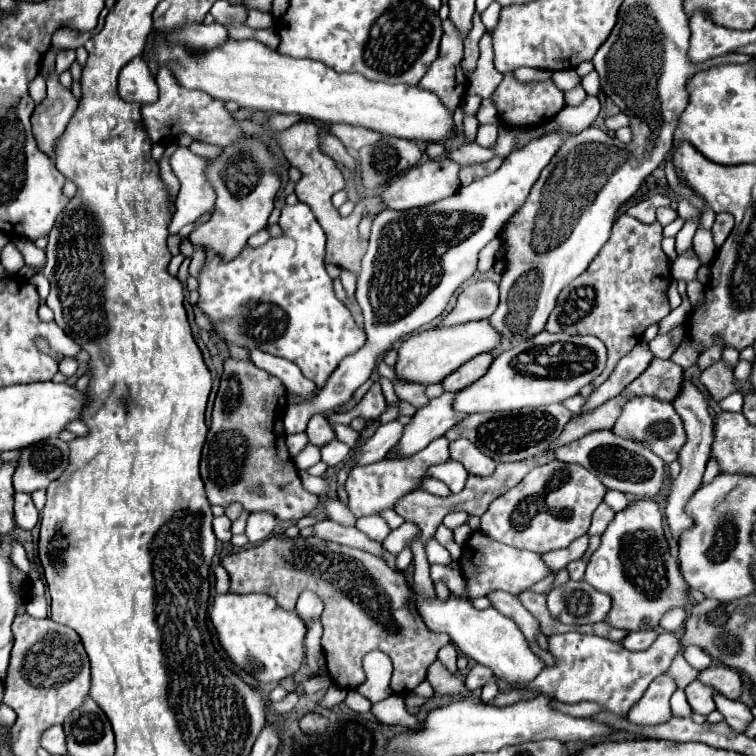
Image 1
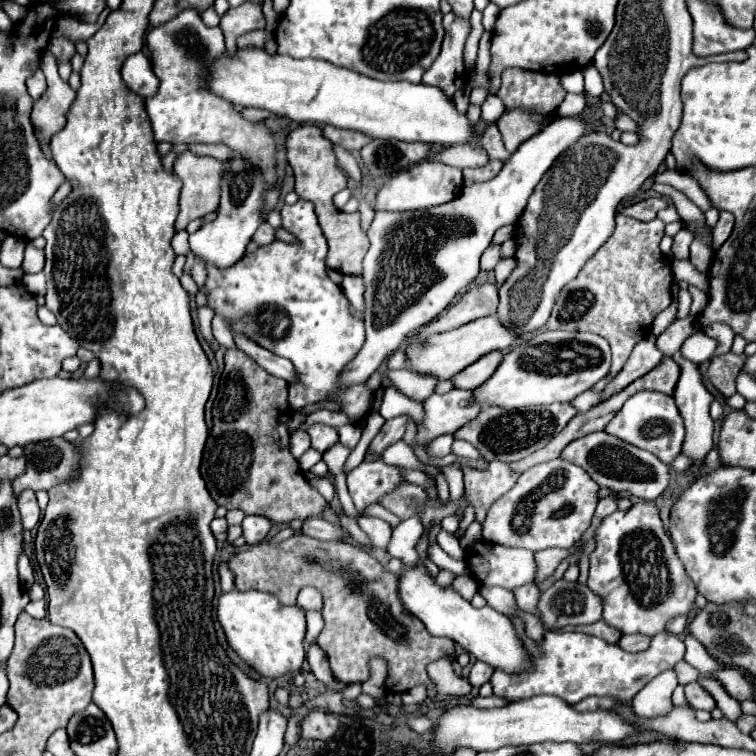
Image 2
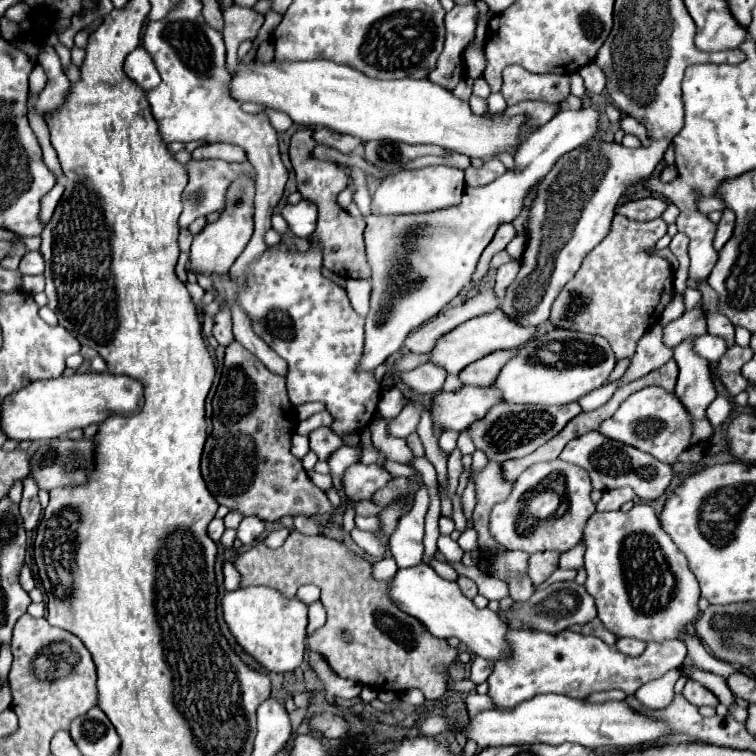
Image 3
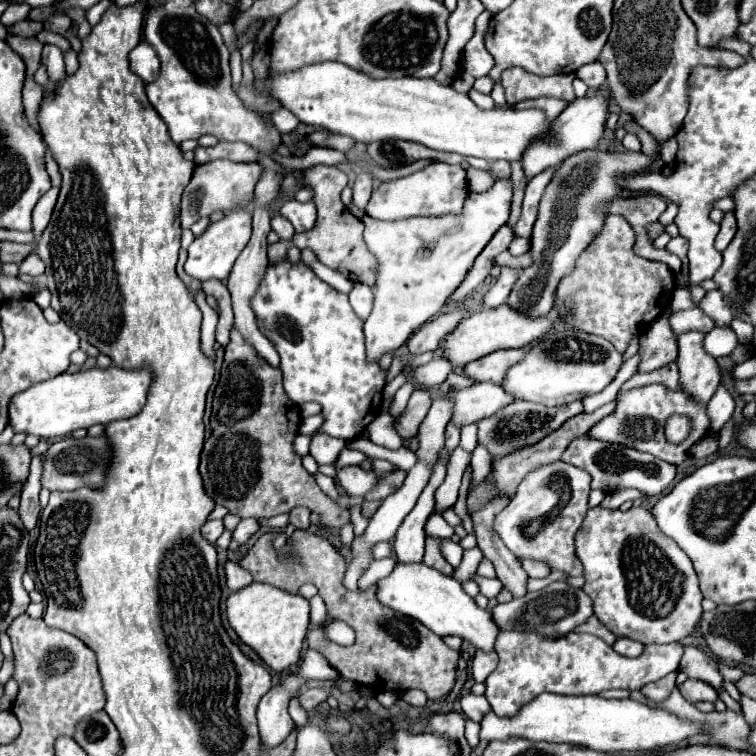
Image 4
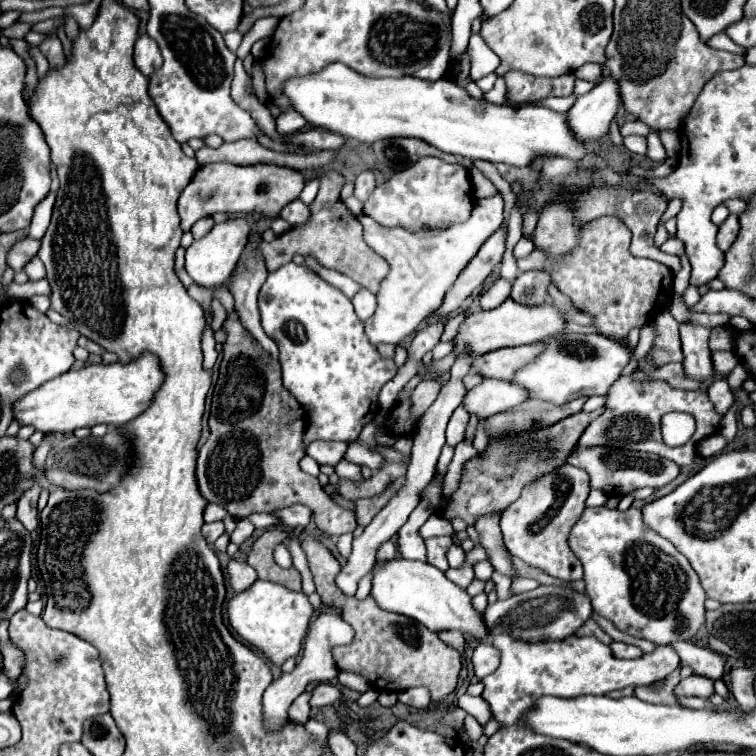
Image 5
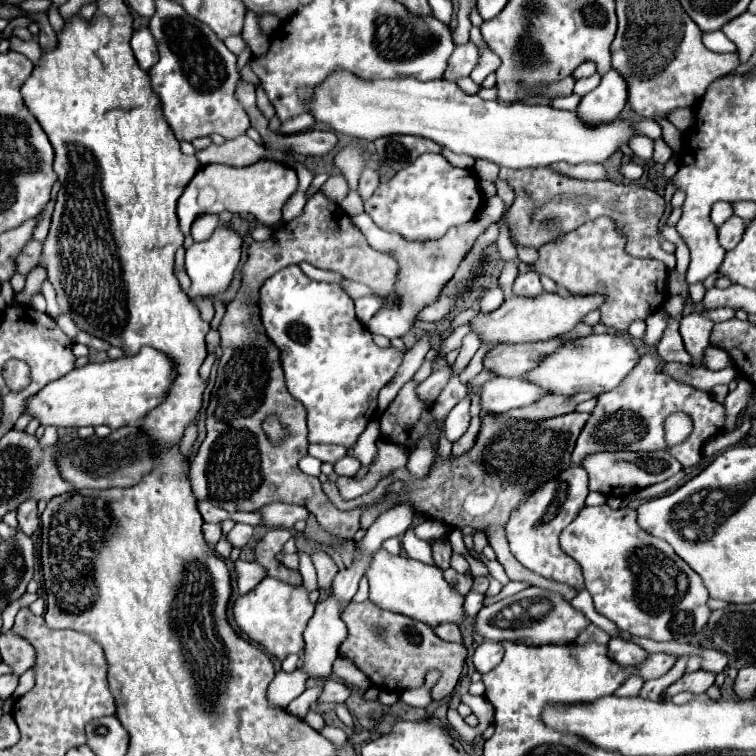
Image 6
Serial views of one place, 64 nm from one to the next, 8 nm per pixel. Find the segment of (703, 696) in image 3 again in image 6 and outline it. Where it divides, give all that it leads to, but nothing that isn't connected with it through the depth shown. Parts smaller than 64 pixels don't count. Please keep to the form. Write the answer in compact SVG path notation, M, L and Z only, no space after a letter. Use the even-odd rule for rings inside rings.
M690 672L690 674L684 674L678 682L674 682L672 686L666 688L666 694L668 696L674 696L678 692L684 692L684 690L690 690L692 694L704 694L712 684L714 684L714 678L716 674L714 672Z

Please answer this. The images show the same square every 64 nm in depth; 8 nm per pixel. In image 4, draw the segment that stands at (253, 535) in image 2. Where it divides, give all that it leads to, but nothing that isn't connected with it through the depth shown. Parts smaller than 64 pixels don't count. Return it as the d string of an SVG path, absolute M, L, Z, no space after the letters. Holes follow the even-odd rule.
M244 518L244 520L240 520L240 524L238 524L238 528L234 530L234 534L232 534L232 538L238 542L238 544L246 544L248 542L248 538L254 534L254 532L258 532L258 520L256 518Z

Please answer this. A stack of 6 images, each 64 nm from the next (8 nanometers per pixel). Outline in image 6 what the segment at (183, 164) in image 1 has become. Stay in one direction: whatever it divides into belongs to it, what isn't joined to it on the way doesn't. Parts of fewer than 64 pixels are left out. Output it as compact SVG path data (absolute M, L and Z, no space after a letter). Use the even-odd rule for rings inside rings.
M258 160L256 164L248 164L244 168L224 166L224 164L208 164L196 172L196 176L186 186L184 194L178 200L178 220L180 228L187 236L190 234L194 218L200 214L220 214L224 210L232 214L250 212L256 220L268 228L282 222L282 206L296 192L298 178L290 166L276 164L276 160Z

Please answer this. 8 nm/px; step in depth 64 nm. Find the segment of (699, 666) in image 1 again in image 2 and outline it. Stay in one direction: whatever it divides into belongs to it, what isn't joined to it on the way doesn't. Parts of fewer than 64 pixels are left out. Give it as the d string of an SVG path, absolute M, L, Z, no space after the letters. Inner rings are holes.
M685 633L684 642L686 642L686 656L684 656L684 660L686 660L690 666L694 666L700 674L708 676L708 674L718 672L720 668L724 668L716 658L712 658L712 656L706 652L706 648L704 648L694 636Z

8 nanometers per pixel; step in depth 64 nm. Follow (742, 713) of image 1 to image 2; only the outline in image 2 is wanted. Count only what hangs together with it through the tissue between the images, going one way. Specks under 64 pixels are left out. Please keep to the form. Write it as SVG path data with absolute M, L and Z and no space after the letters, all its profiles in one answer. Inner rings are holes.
M698 676L698 682L712 694L712 698L714 698L716 704L718 704L718 708L724 712L724 716L726 716L728 720L736 722L736 718L742 714L742 710L740 710L740 704L724 690L724 686L722 686L718 680L710 678L710 676Z

